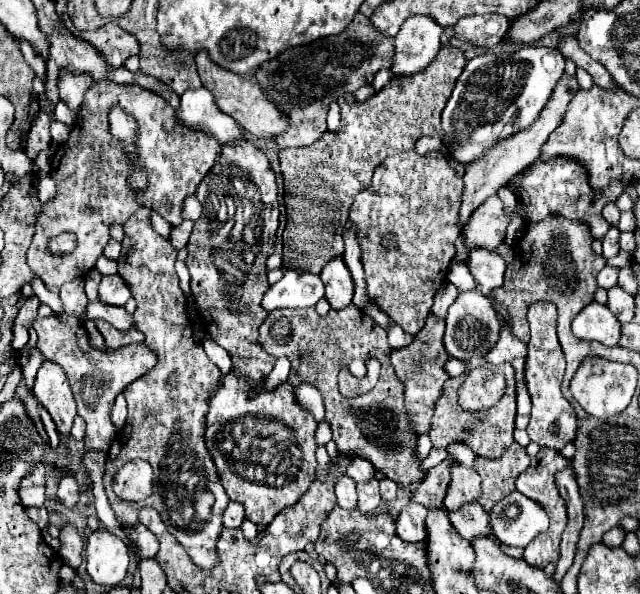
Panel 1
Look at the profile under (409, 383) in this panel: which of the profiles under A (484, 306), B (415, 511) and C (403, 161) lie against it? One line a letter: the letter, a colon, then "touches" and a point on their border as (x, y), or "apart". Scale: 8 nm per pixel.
A: touches (443, 339)
B: apart
C: touches (423, 325)

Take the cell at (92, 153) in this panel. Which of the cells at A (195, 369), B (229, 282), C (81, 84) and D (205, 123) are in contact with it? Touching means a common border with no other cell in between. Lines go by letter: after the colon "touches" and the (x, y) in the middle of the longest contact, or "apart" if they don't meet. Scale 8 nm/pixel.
A: touches (135, 212)
B: touches (209, 170)
C: touches (84, 96)
D: touches (196, 129)

